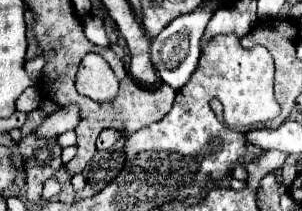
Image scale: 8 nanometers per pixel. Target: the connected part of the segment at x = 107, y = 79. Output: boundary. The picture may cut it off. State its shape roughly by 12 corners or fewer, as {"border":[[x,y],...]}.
{"border":[[86,55],[76,89],[98,103],[118,95],[118,79],[100,55]]}

